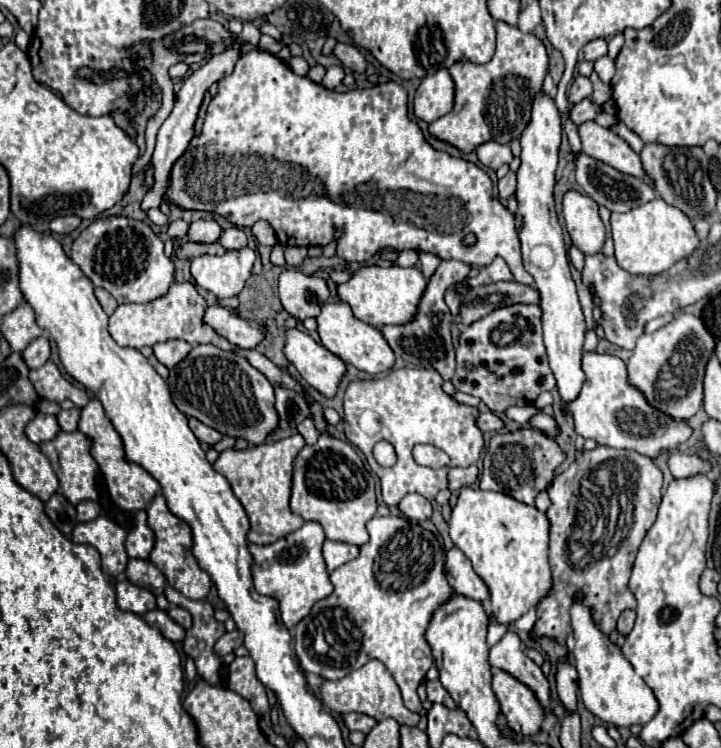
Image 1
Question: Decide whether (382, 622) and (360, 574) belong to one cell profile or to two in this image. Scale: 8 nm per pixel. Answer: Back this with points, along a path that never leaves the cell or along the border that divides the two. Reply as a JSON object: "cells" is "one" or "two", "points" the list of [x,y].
{"cells":"one","points":[[376,619],[376,602]]}

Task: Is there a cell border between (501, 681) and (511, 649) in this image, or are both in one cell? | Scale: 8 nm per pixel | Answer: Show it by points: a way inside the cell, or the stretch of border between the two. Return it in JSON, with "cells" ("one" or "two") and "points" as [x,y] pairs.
{"cells":"two","points":[[492,668],[504,670],[504,672],[514,676],[516,680],[528,686],[536,695],[540,706],[544,709],[545,715]]}

